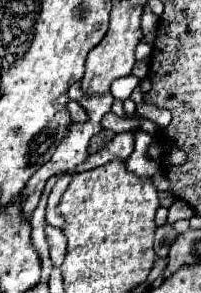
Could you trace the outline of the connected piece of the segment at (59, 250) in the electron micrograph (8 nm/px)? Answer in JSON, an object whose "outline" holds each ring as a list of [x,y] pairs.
{"outline":[[[50,223],[44,225],[44,233],[46,233],[46,241],[50,245],[50,259],[54,265],[62,265],[64,255],[66,255],[66,237],[62,235],[60,229],[52,227]]]}

